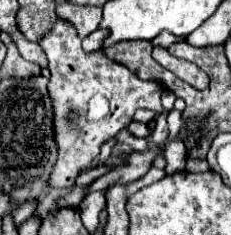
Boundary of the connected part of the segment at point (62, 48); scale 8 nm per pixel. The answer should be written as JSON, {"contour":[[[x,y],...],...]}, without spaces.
{"contour":[[[59,21],[51,33],[47,33],[39,45],[49,59],[49,95],[53,97],[55,133],[59,145],[59,159],[49,179],[51,187],[71,187],[77,175],[91,167],[91,161],[99,155],[99,147],[121,131],[137,109],[151,109],[157,115],[165,113],[161,105],[161,87],[153,81],[141,81],[125,65],[105,57],[103,51],[85,53],[75,27],[67,21]]]}

